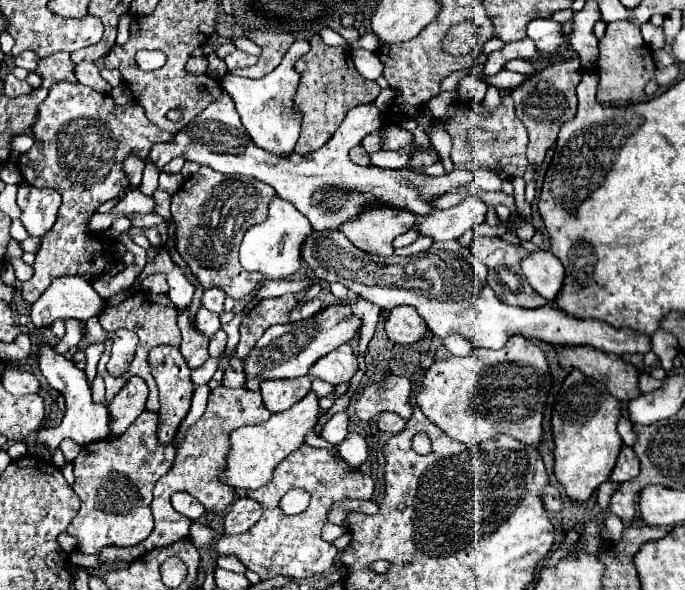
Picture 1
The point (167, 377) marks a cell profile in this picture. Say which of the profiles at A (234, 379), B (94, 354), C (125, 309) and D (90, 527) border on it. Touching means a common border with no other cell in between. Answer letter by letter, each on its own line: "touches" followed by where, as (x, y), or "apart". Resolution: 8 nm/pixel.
A: apart
B: apart
C: touches (152, 373)
D: touches (156, 435)

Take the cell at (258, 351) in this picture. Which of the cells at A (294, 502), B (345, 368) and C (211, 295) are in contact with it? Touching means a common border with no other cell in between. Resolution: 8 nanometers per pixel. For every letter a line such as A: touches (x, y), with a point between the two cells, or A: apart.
A: apart
B: touches (324, 355)
C: apart

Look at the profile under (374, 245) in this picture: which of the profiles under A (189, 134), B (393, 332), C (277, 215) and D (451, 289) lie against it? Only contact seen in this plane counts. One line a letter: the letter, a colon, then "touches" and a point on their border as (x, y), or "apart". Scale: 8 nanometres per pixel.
A: touches (379, 202)
B: apart
C: apart
D: touches (360, 248)

